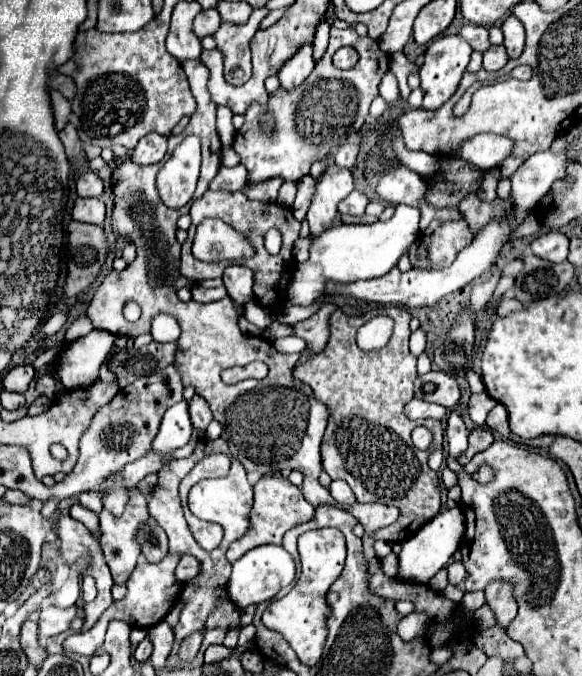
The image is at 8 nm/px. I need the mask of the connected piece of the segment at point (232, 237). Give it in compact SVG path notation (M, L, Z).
M204 219L198 225L192 253L200 261L248 259L254 255L254 247L246 236L240 235L224 221Z

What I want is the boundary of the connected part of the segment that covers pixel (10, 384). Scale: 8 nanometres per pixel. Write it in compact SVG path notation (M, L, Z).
M22 365L14 367L6 377L4 377L4 389L14 391L14 393L26 393L30 383L34 379L34 367L32 365Z

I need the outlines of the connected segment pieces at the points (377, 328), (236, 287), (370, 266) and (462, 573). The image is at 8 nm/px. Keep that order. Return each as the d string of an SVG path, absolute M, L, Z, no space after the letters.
M372 317L358 329L356 343L362 351L378 351L390 341L394 321L390 317Z
M228 265L224 271L224 287L228 289L228 295L238 305L246 305L254 301L252 293L252 273L244 265Z
M396 205L396 213L390 221L376 221L372 225L336 225L326 229L320 237L312 239L310 259L298 263L290 285L286 289L286 299L282 307L292 305L312 305L316 299L326 295L326 281L332 283L354 283L360 279L374 279L388 273L398 265L400 257L418 239L420 211L408 205Z
M458 561L450 563L446 569L448 569L448 579L450 579L450 585L458 585L458 583L466 577L466 569L464 569L464 565L462 565L462 563L458 563Z

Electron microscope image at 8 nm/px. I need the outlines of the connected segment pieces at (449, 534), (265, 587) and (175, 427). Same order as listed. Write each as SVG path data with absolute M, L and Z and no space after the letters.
M456 505L452 509L442 509L430 523L426 523L412 539L402 543L402 551L398 555L400 559L400 571L398 577L412 583L428 583L442 567L448 565L454 551L460 547L464 537L464 513Z
M260 545L248 551L242 559L238 559L232 565L232 575L230 575L230 581L226 583L226 589L228 589L226 593L234 605L238 605L240 609L246 609L248 605L270 601L282 587L294 581L294 575L296 575L294 559L290 553L286 553L286 549L282 549L282 545Z
M180 401L176 405L172 405L162 419L160 431L152 443L152 449L158 451L162 455L164 465L168 465L168 451L186 445L186 441L190 441L192 437L192 421L190 421L190 413L188 413L188 403Z

